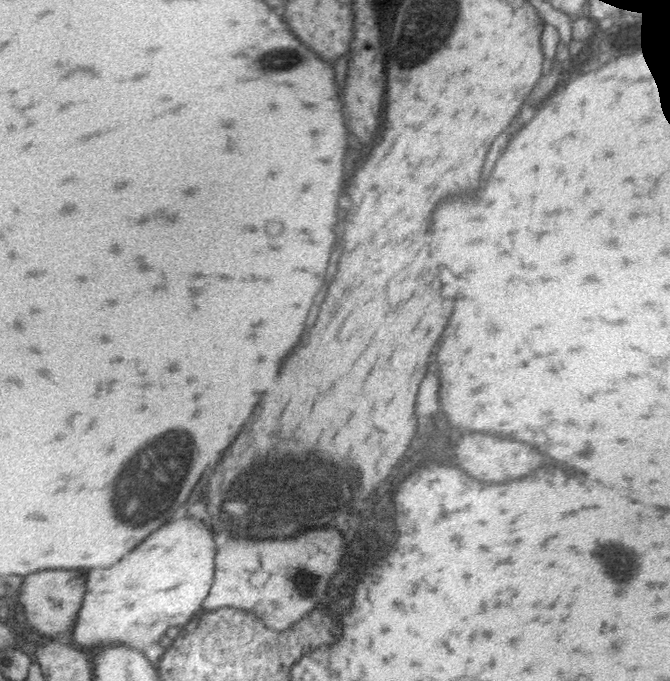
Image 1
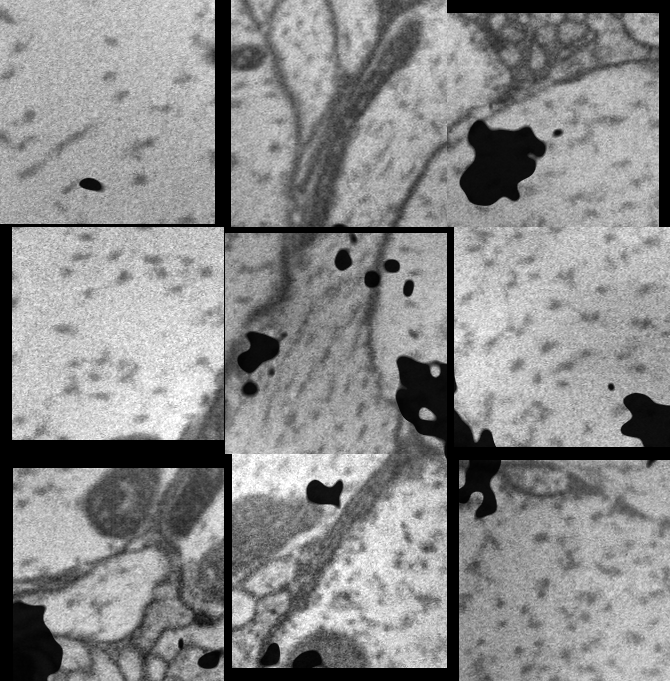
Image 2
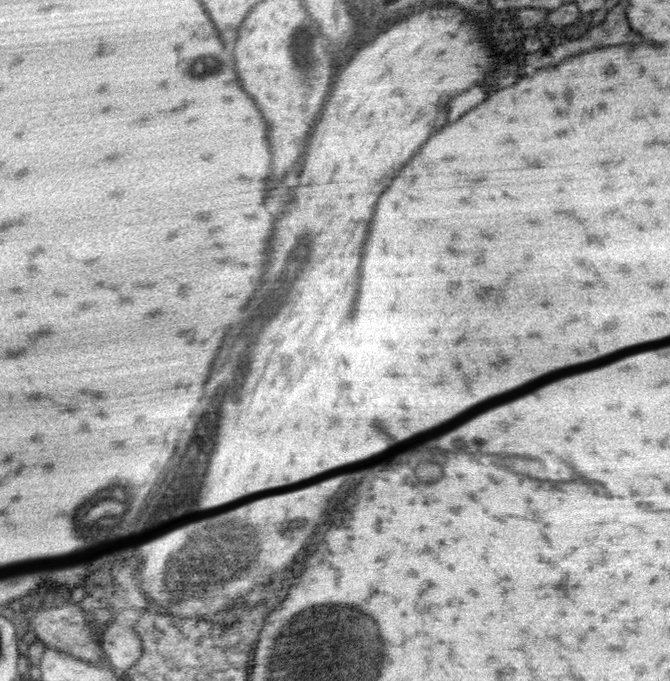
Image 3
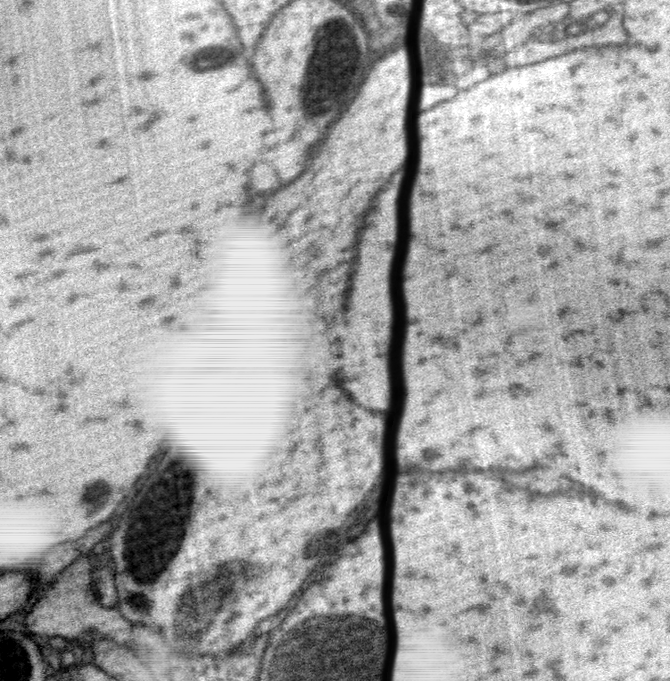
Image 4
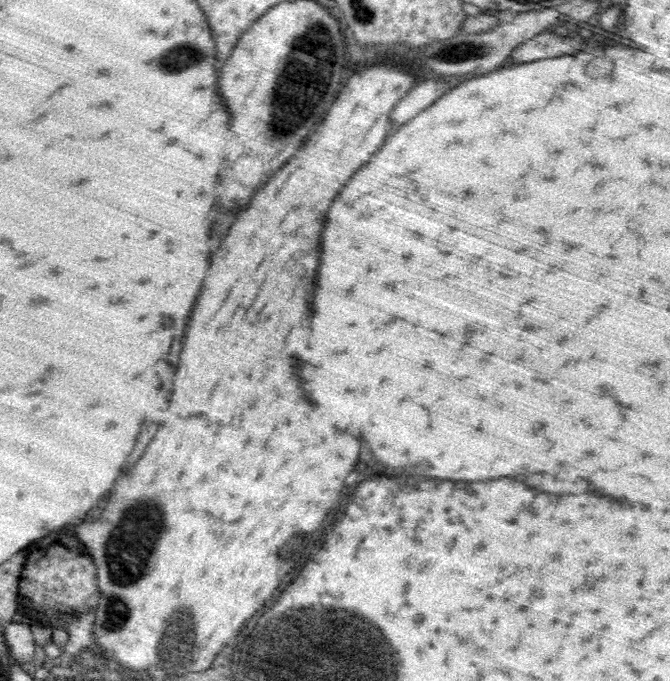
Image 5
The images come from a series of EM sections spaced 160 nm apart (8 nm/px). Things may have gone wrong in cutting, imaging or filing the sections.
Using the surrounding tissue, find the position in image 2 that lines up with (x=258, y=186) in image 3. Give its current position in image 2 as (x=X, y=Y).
(x=258, y=184)

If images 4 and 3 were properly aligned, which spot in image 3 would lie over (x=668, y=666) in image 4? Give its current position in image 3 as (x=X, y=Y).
(x=669, y=653)

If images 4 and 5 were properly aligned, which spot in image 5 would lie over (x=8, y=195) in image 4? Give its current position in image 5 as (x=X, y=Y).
(x=0, y=195)

